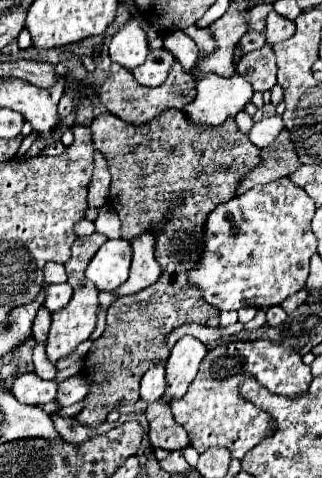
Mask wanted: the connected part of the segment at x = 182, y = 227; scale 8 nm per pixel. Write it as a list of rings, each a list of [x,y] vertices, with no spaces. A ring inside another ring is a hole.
[[[166,110],[162,116],[154,118],[148,124],[132,126],[124,124],[120,118],[106,114],[92,122],[92,138],[94,148],[106,158],[108,170],[112,174],[112,186],[110,186],[110,200],[108,206],[118,212],[122,222],[122,238],[132,240],[138,238],[144,232],[156,234],[156,262],[160,264],[162,272],[156,284],[148,286],[148,290],[142,290],[136,296],[126,296],[116,300],[106,314],[106,330],[104,334],[92,342],[90,352],[84,358],[80,374],[90,378],[90,390],[84,398],[82,410],[74,416],[78,424],[86,428],[98,428],[102,422],[106,422],[106,416],[110,410],[122,406],[122,404],[134,404],[138,400],[138,386],[142,376],[148,368],[156,364],[164,364],[170,356],[170,350],[166,346],[166,338],[172,334],[174,328],[196,322],[202,326],[220,326],[220,310],[212,308],[200,294],[196,286],[192,286],[186,278],[186,272],[200,262],[204,252],[204,224],[208,218],[208,212],[214,210],[218,204],[224,204],[234,198],[238,184],[242,178],[256,166],[262,164],[260,148],[256,148],[246,134],[242,134],[232,118],[232,122],[224,122],[224,126],[212,128],[212,130],[200,130],[198,126],[192,126],[178,110]]]

